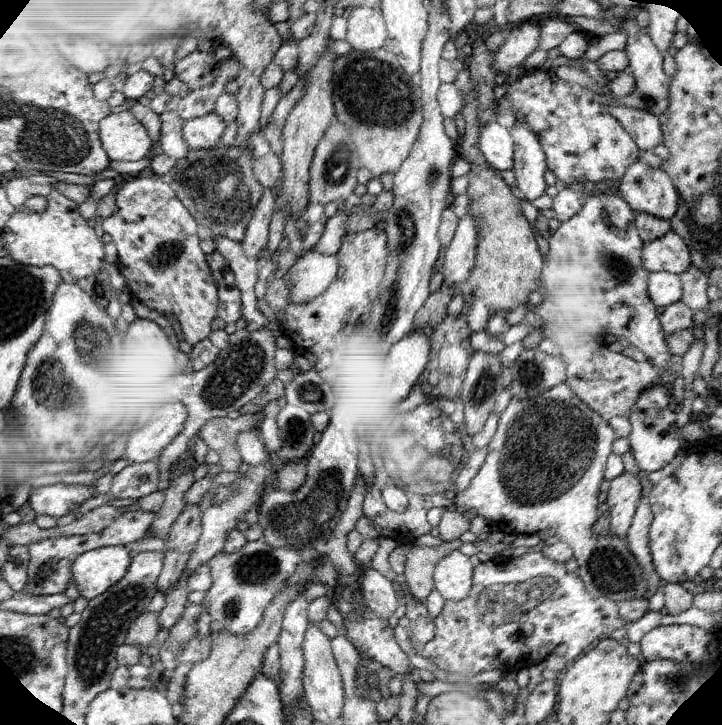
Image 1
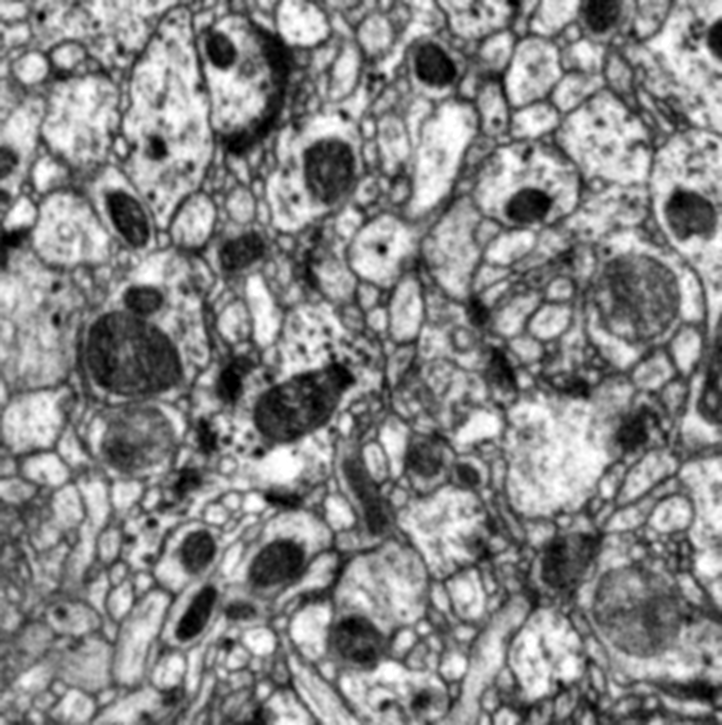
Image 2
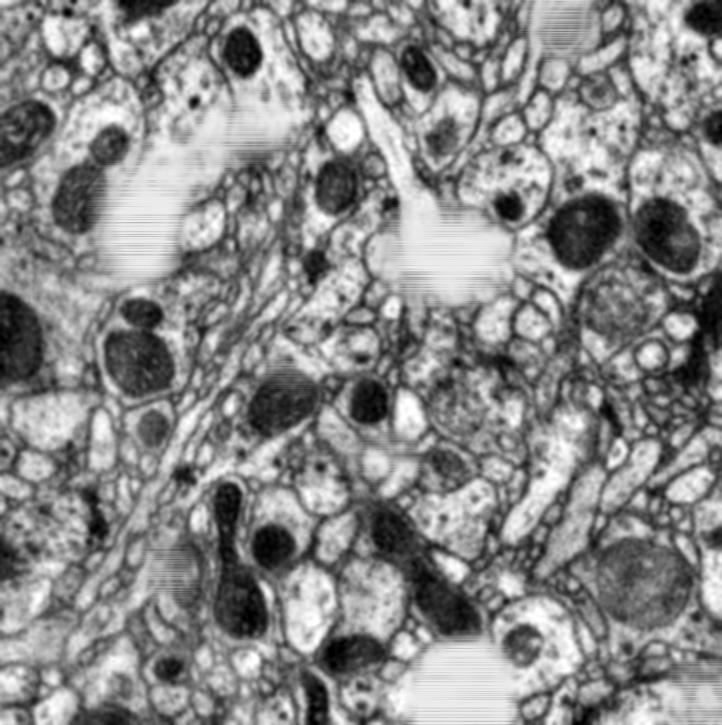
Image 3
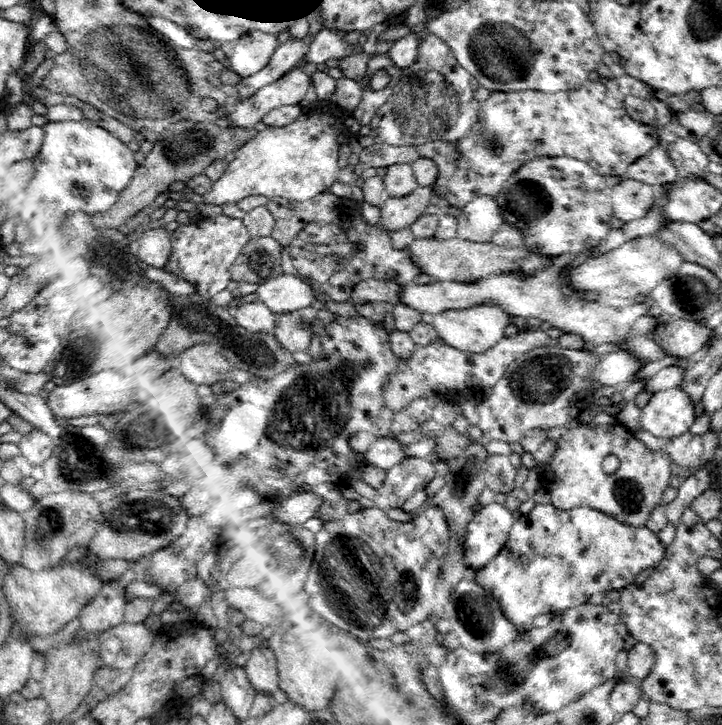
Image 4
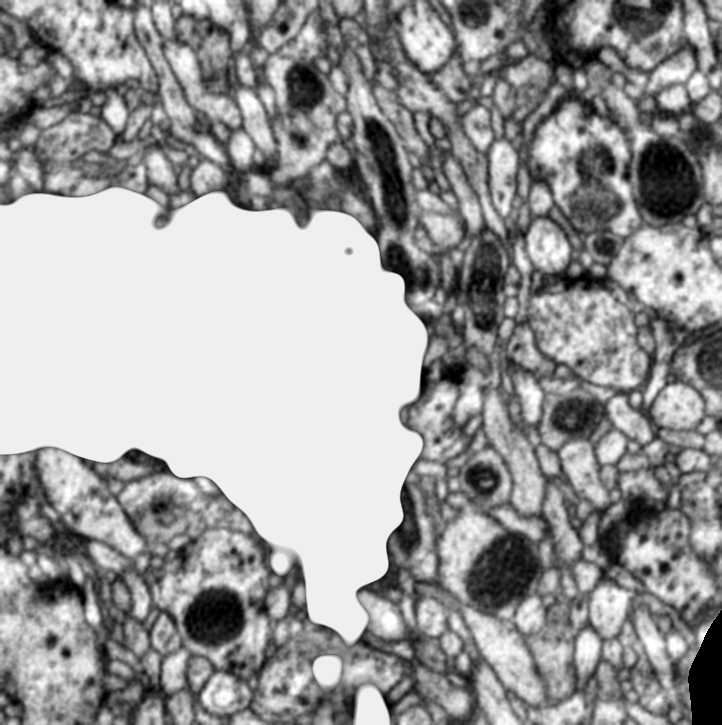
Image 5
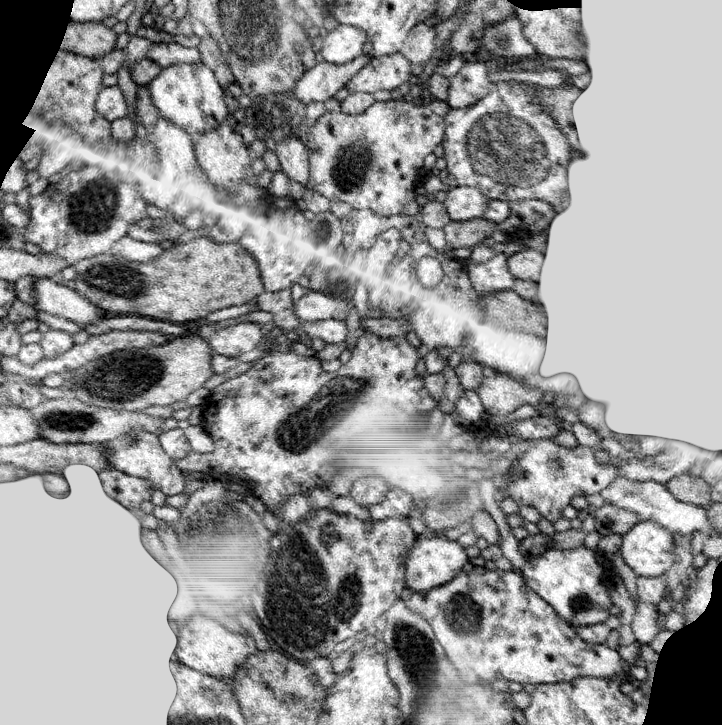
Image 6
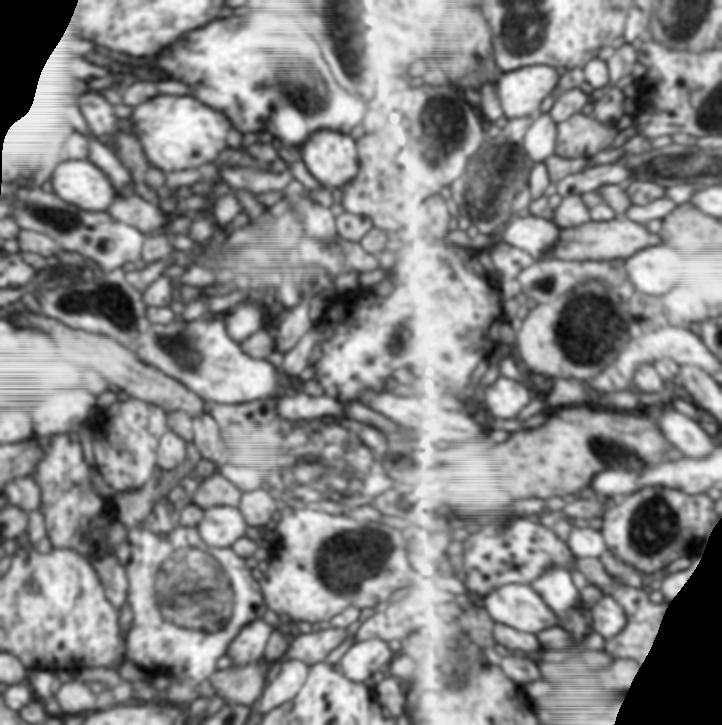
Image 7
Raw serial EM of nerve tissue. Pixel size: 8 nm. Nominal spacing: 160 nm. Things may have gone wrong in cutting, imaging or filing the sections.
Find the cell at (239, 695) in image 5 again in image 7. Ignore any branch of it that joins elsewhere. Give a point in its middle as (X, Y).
(609, 617)

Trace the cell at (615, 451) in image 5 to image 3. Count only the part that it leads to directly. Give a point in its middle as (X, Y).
(35, 468)

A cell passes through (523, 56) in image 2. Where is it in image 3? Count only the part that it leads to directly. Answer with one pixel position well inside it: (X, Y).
(513, 62)

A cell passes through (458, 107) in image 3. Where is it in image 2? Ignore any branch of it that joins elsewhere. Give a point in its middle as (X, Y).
(455, 121)

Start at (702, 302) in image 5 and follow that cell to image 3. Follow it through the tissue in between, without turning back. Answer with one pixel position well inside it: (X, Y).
(78, 179)

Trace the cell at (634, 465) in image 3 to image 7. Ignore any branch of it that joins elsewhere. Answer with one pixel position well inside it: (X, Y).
(313, 648)

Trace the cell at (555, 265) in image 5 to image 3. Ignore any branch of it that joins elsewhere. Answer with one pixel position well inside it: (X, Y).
(206, 224)

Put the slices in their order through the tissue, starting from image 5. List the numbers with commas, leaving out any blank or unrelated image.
5, 1, 7, 6, 2, 4, 3

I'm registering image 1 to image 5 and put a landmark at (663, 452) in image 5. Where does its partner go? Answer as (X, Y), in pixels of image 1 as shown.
(159, 105)

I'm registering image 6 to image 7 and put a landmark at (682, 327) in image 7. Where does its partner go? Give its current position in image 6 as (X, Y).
(9, 380)

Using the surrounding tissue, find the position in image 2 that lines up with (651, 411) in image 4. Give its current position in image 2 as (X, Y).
(305, 43)

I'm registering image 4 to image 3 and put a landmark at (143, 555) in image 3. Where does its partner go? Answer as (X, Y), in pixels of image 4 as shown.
(155, 574)

